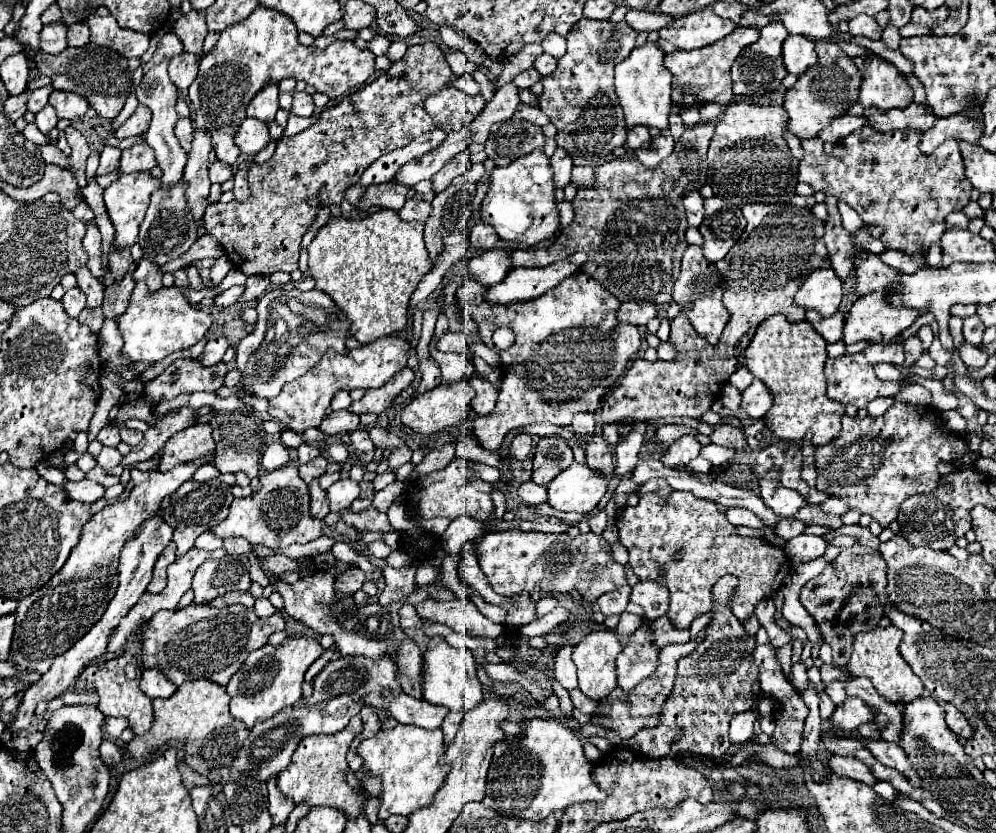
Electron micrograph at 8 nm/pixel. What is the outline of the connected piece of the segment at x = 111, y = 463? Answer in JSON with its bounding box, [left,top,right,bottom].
[96,448,122,470]

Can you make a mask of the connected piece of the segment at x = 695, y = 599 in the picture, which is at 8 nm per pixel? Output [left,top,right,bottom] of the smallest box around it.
[616,492,790,630]

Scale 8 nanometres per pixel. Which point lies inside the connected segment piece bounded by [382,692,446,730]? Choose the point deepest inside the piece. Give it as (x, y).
(405, 709)

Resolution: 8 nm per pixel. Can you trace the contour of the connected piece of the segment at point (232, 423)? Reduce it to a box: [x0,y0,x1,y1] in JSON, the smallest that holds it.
[210,412,268,478]

